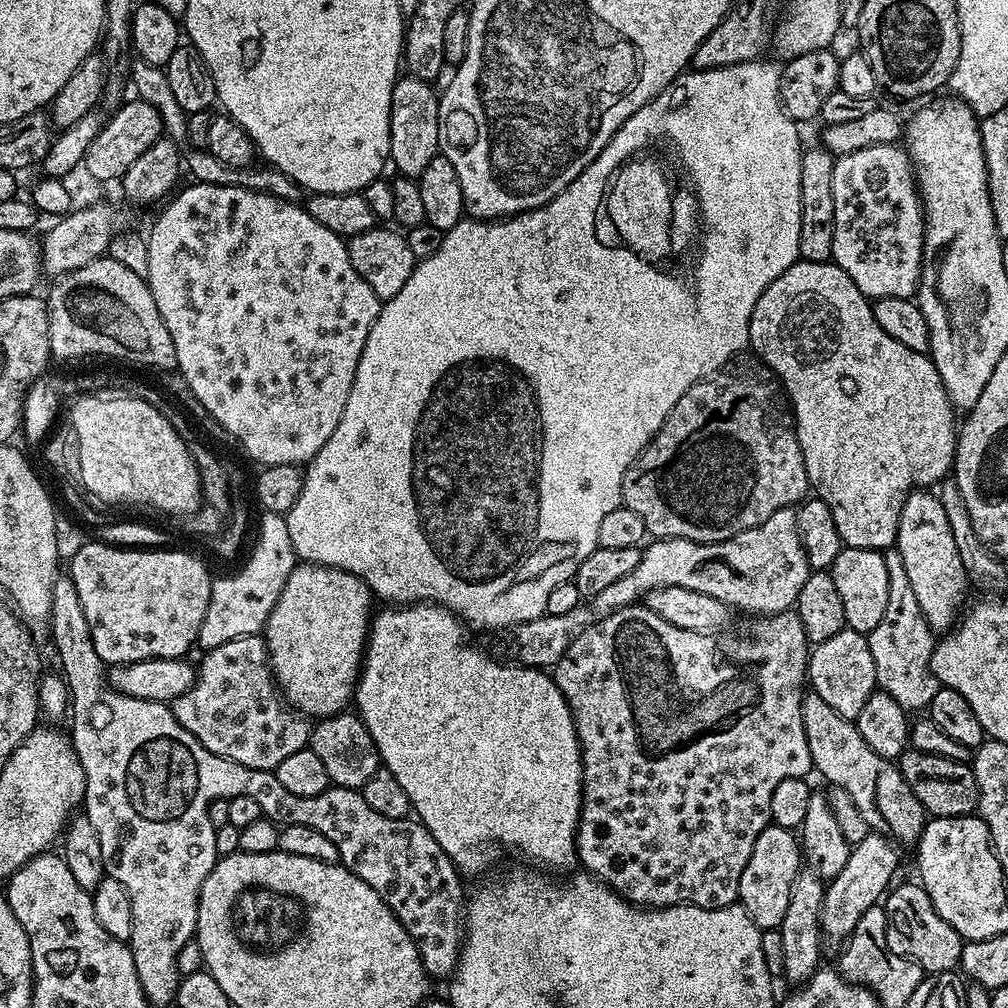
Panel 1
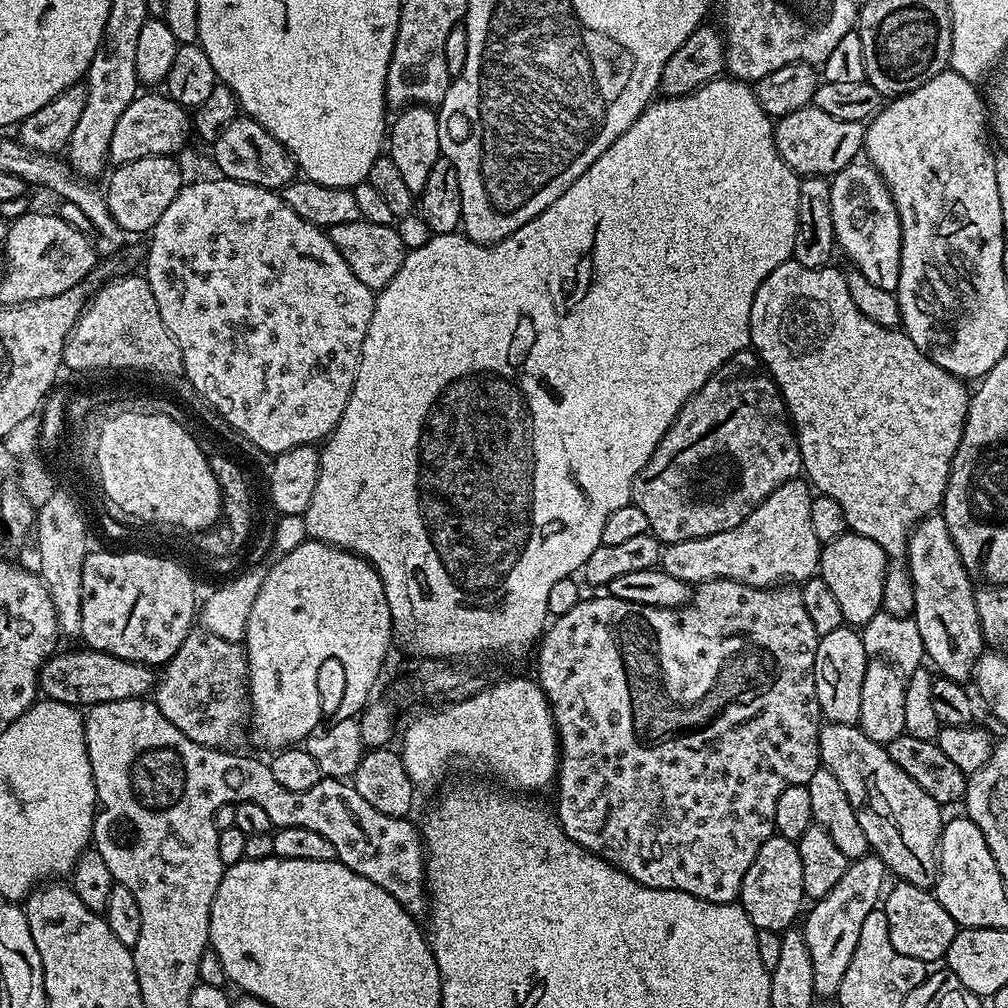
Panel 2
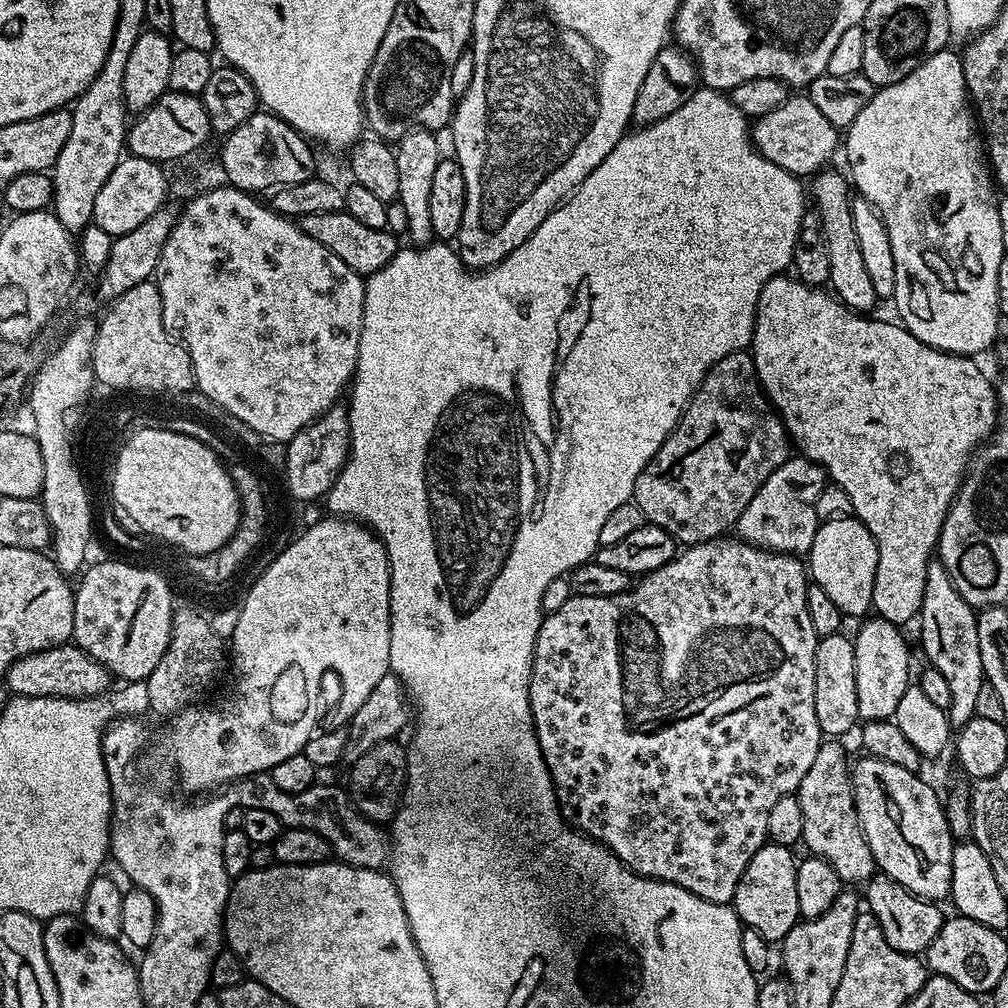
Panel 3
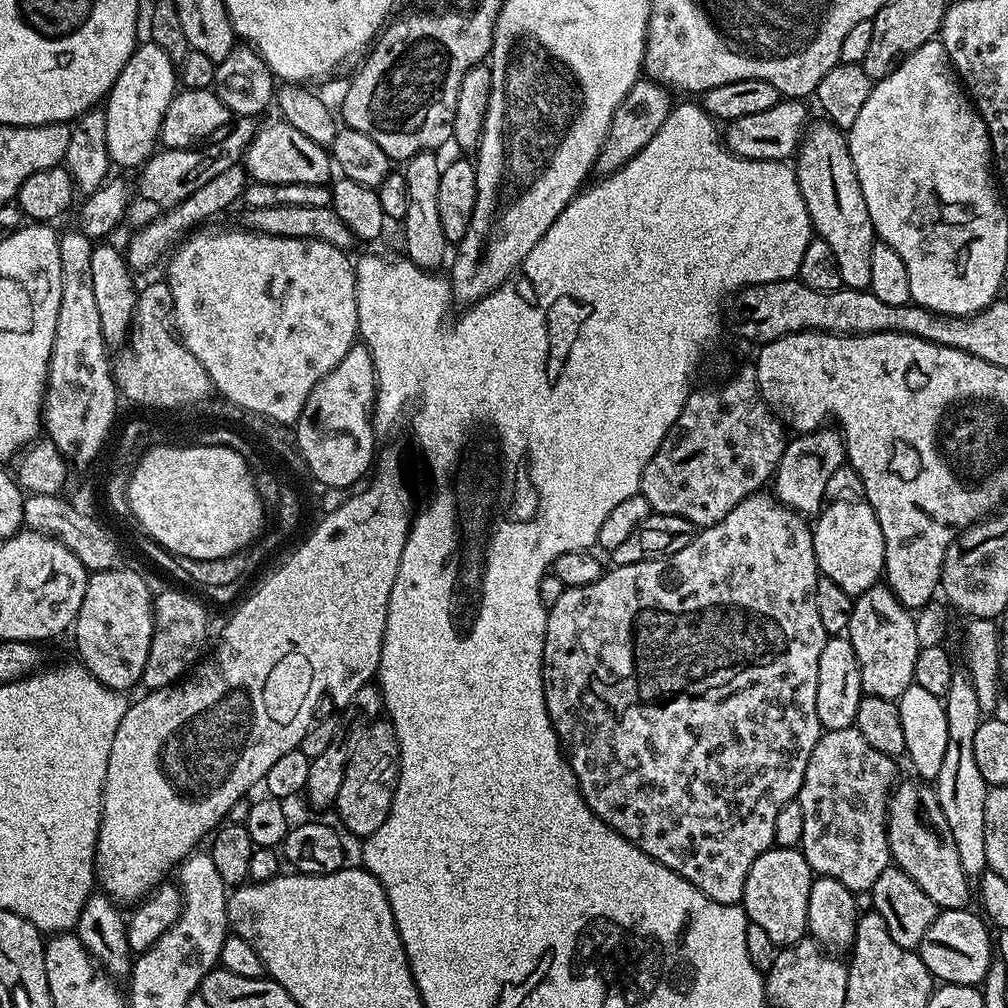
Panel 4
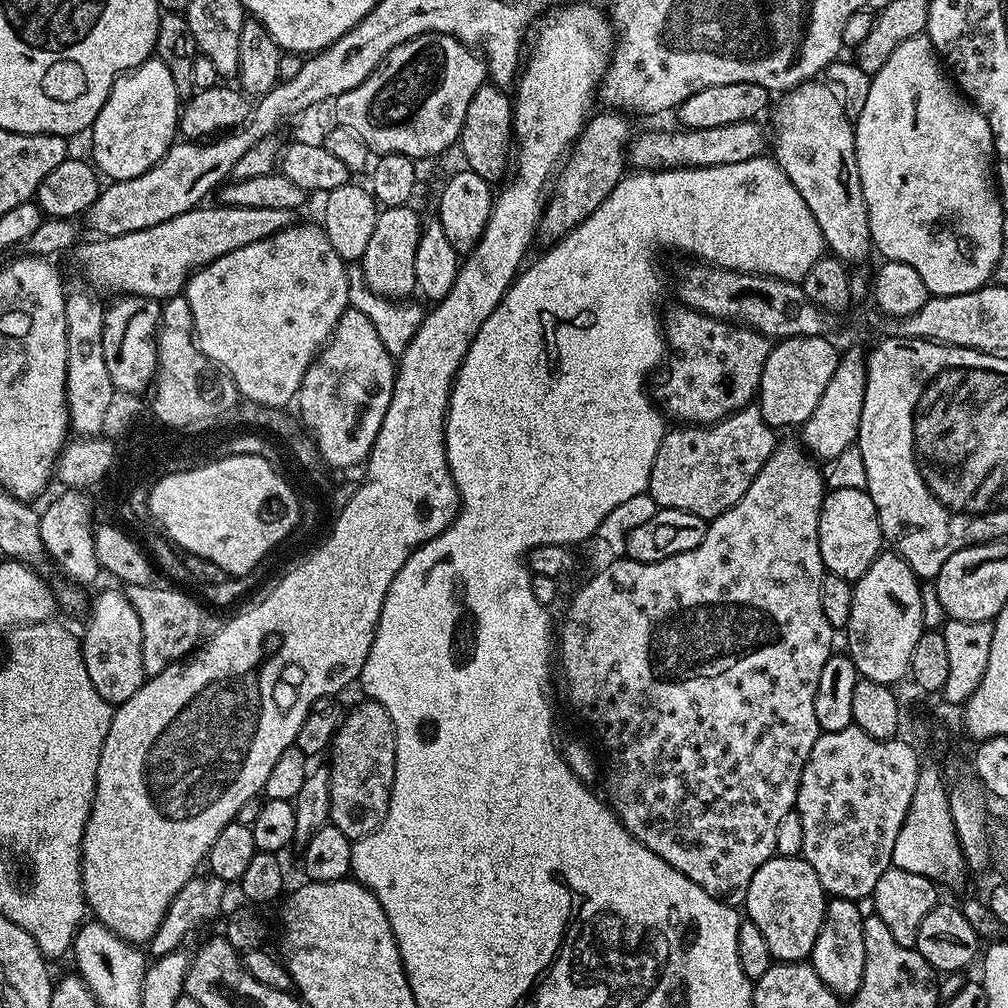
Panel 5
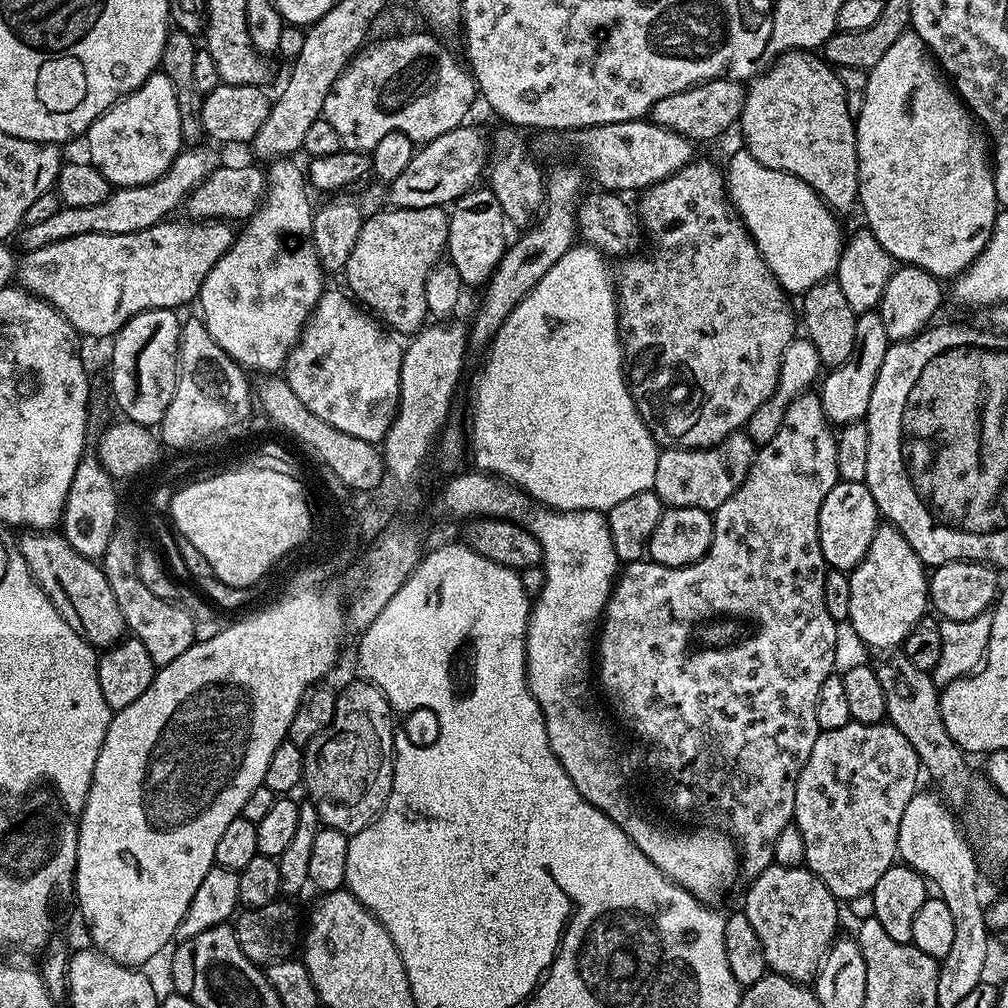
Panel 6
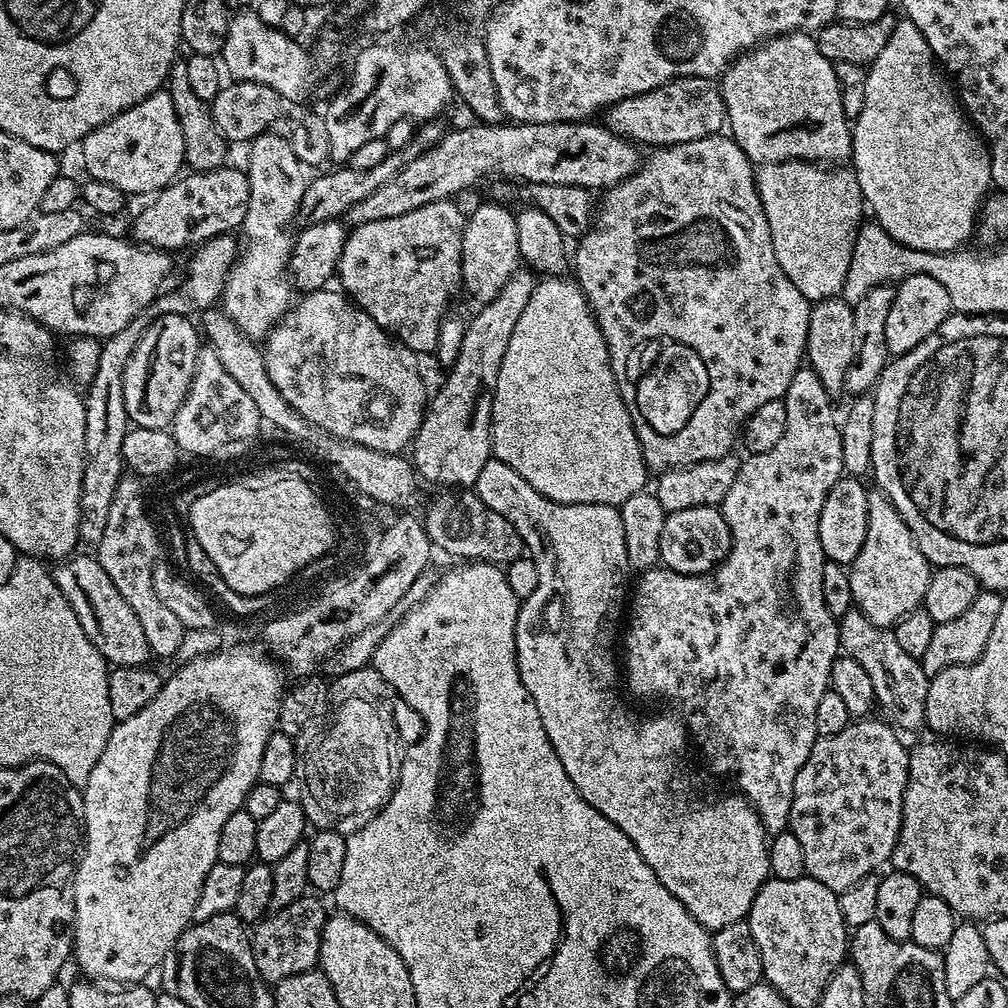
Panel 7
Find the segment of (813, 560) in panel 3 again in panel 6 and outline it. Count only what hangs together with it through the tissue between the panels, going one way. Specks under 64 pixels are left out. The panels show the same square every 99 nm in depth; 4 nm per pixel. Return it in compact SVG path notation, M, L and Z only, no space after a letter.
M837 480L836 485L826 494L822 510L818 514L818 538L822 546L825 565L837 572L851 572L862 562L870 542L874 538L882 517L876 509L874 494L870 494L864 482Z

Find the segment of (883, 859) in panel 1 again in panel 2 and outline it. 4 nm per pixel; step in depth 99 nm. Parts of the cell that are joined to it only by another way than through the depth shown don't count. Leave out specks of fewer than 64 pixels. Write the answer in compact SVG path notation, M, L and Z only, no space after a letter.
M875 854L859 856L849 863L846 874L838 878L838 883L830 894L815 901L807 909L802 920L804 941L810 950L810 960L814 962L814 990L817 997L835 997L842 986L842 974L846 974L846 966L850 966L850 958L854 958L854 946L858 946L858 934L862 934L862 921L866 914L874 910L882 900L885 891L884 874L886 867Z

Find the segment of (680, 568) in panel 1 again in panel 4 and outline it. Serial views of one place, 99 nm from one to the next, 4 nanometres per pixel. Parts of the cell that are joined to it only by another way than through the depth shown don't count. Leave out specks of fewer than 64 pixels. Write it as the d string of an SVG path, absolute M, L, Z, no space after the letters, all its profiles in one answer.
M818 426L813 432L793 435L785 443L784 453L774 473L776 499L805 518L815 517L825 507L826 481L834 475L834 470L846 464L843 435L835 427L828 427L832 426Z

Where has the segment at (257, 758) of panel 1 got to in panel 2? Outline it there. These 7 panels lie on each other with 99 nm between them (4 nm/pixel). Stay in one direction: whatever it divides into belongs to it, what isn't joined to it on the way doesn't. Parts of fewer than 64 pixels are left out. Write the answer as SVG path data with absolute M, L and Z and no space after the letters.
M193 630L178 646L178 650L163 665L154 689L154 703L166 718L166 722L174 722L186 738L198 742L207 748L236 750L246 740L246 729L250 724L250 708L248 694L248 653L243 643L232 643L217 634L205 630Z

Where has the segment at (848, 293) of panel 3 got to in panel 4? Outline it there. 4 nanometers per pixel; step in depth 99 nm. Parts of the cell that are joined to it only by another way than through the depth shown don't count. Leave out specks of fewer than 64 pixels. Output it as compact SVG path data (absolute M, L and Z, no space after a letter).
M829 122L809 123L794 162L798 190L802 190L815 235L830 246L841 285L845 288L868 288L874 233L866 210L866 198L862 198L862 186L858 186L858 174L850 158L847 135Z

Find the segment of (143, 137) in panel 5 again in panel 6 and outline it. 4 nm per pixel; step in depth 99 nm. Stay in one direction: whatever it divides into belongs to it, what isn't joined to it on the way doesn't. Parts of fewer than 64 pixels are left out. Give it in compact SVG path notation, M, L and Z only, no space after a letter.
M160 70L150 78L146 78L146 82L142 82L142 86L138 86L134 91L109 106L88 127L87 140L87 159L116 188L142 186L162 178L162 174L166 174L166 170L170 170L174 158L181 152L182 145L185 143L184 131L178 114L178 98L174 94L174 86L170 82L170 78Z

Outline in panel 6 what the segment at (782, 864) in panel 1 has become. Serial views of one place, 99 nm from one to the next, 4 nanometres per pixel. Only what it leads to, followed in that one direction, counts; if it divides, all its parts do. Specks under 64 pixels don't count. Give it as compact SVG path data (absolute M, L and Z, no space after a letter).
M773 863L762 874L758 874L751 881L748 893L744 896L742 911L746 918L750 918L750 926L762 938L762 950L766 950L766 962L769 969L777 976L789 976L791 980L801 982L815 981L816 972L820 963L824 961L824 955L833 940L837 939L836 923L840 920L840 908L837 898L826 890L826 886L816 875L809 872L807 867L791 868Z

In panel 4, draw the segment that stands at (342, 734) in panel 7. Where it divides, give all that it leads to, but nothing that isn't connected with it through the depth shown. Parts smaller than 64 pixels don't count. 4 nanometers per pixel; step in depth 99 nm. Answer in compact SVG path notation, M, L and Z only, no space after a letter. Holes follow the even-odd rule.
M380 718L369 727L364 737L355 741L352 756L345 767L345 780L338 792L334 812L357 838L372 836L390 814L392 794L400 770L400 747L396 731L387 719ZM373 727L373 728L372 728ZM372 728L372 729L370 729Z

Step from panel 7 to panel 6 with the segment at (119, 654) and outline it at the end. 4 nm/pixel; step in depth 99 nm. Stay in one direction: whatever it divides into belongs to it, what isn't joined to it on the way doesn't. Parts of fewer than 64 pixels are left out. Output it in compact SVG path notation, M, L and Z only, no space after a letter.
M28 530L18 541L22 558L26 558L26 566L32 571L32 577L40 584L40 589L48 595L50 602L70 622L70 626L79 632L89 644L103 650L119 641L125 635L122 610L118 610L118 602L114 598L114 590L110 590L110 582L106 578L103 567L97 561L88 560L59 531Z

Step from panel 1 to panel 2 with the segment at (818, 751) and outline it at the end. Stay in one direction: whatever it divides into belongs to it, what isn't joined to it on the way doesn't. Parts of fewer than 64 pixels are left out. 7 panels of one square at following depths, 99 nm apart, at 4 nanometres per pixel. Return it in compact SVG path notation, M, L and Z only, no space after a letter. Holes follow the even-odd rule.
M832 721L823 723L819 730L819 754L821 765L826 767L838 782L842 783L842 788L850 792L850 772L874 772L876 774L876 786L882 790L882 794L888 800L888 806L892 814L896 816L898 824L904 824L902 836L910 850L918 856L918 860L924 864L926 874L906 874L906 882L916 885L919 888L933 887L936 882L936 875L939 872L939 843L941 830L944 825L942 818L942 806L934 802L930 796L910 777L900 766L895 765L894 760L890 758L888 749L885 745L870 740L857 725L834 723ZM908 822L914 822L918 830L914 828L908 832Z

